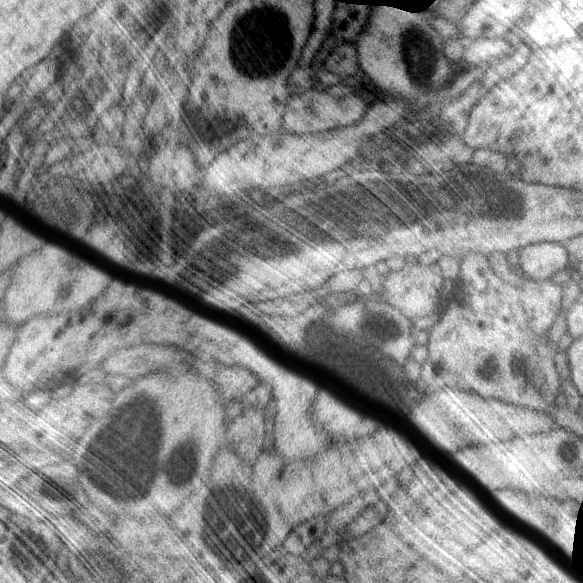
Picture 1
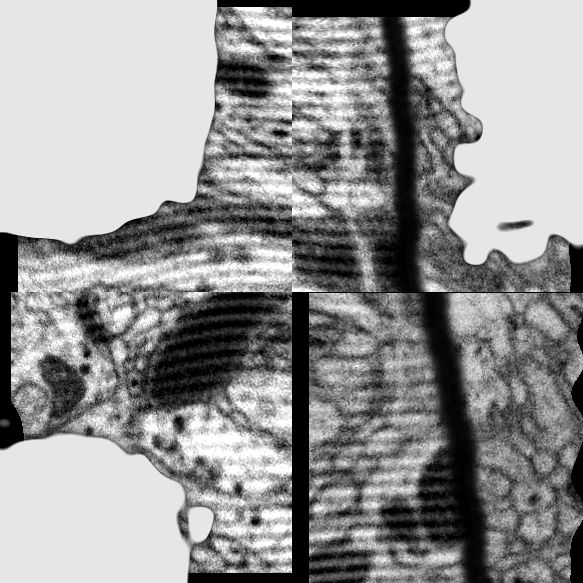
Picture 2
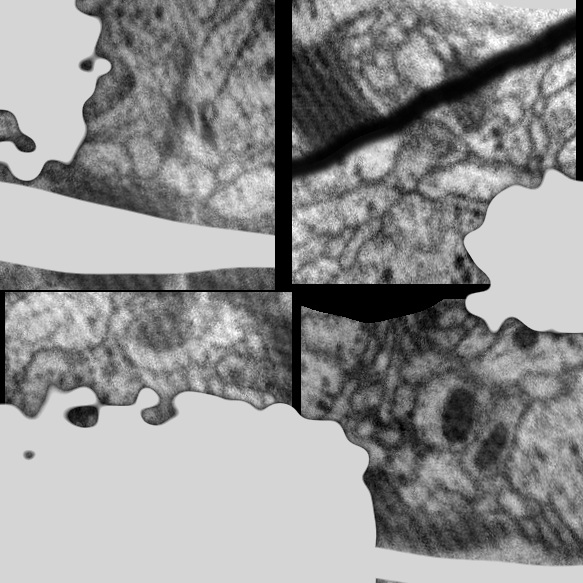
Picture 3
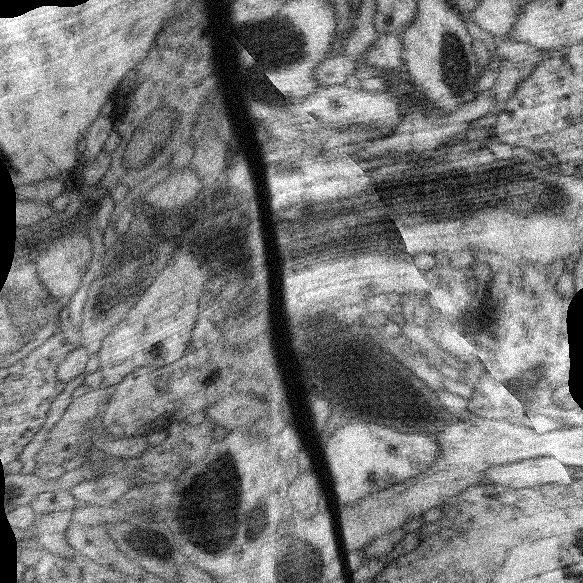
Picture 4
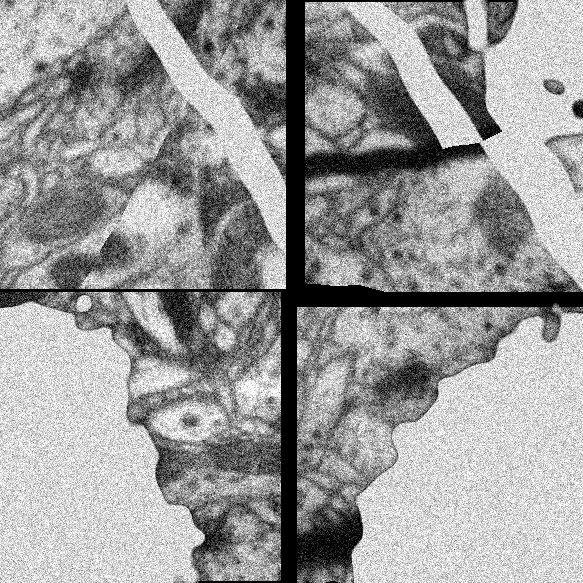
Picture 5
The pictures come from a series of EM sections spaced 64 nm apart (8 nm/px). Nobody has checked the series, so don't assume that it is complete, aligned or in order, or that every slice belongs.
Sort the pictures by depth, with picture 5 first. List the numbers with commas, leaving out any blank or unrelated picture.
5, 1, 4, 2, 3

